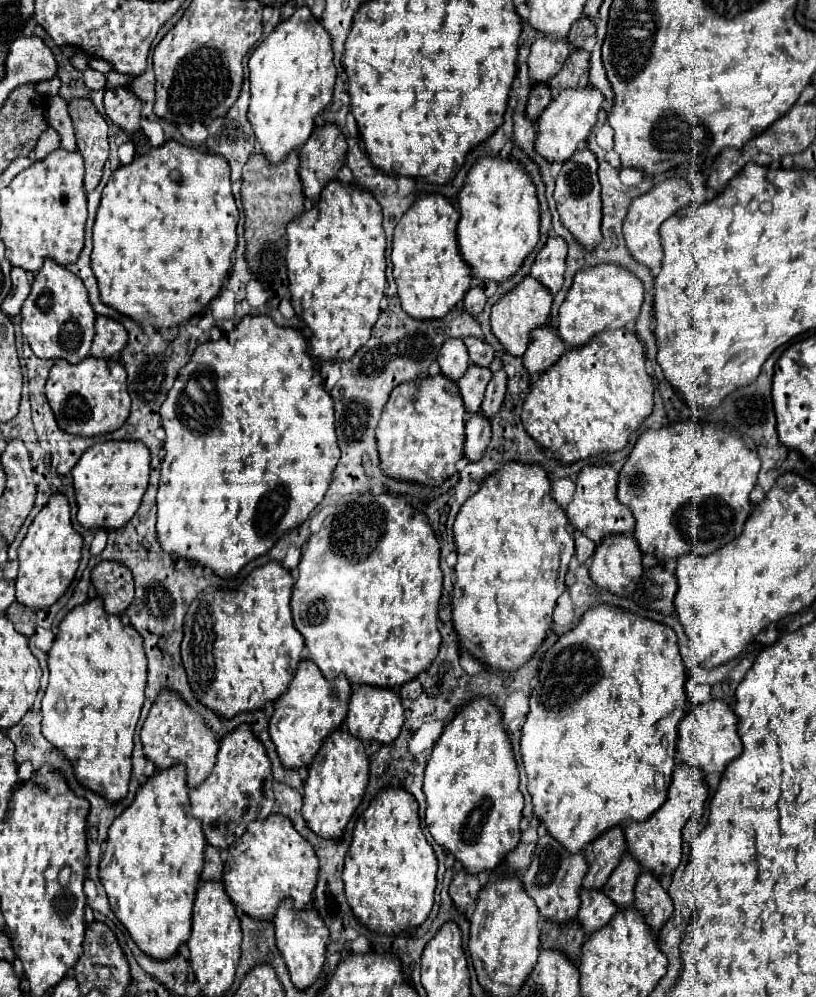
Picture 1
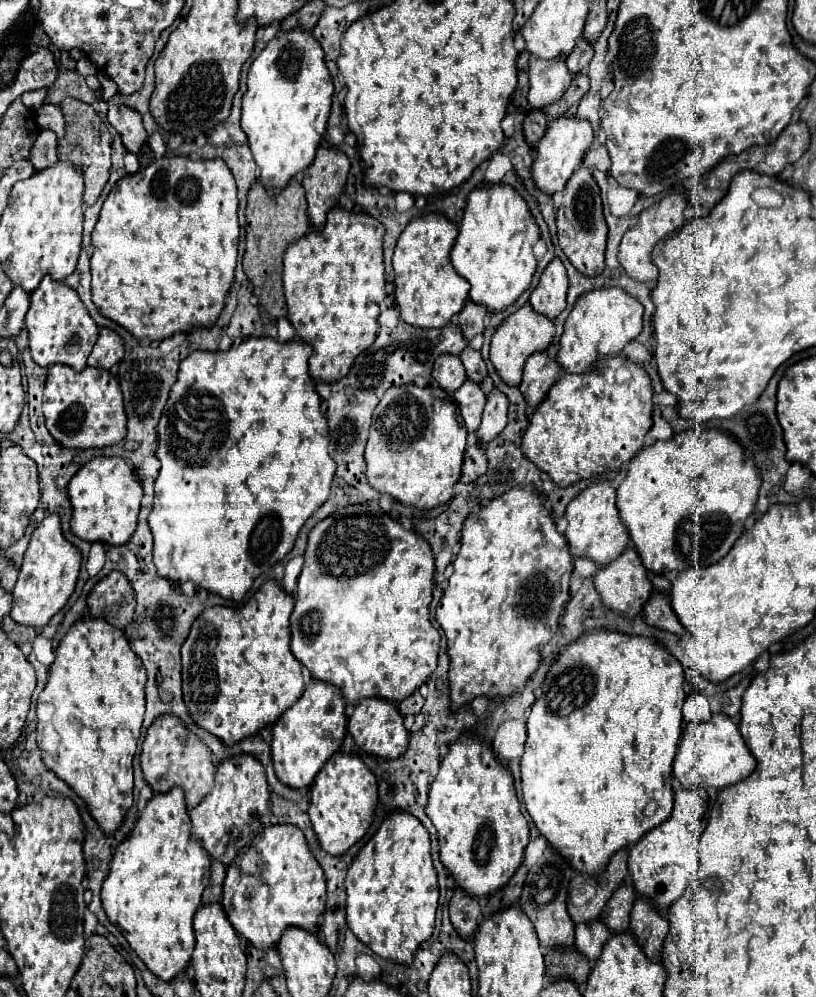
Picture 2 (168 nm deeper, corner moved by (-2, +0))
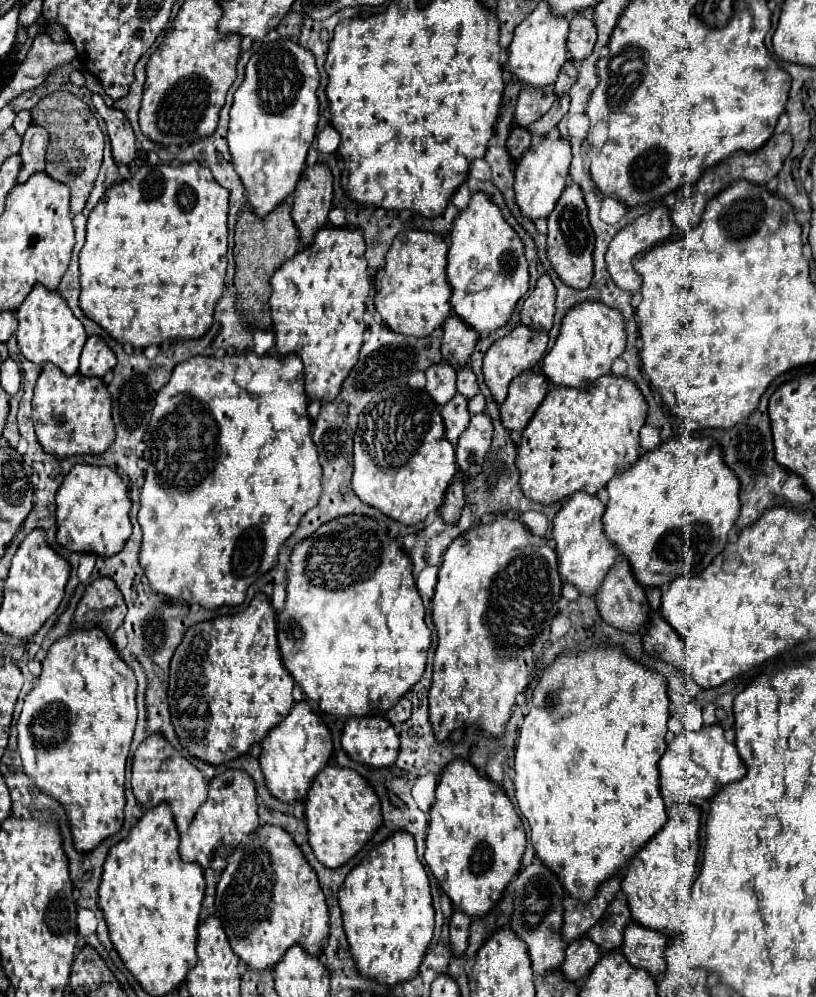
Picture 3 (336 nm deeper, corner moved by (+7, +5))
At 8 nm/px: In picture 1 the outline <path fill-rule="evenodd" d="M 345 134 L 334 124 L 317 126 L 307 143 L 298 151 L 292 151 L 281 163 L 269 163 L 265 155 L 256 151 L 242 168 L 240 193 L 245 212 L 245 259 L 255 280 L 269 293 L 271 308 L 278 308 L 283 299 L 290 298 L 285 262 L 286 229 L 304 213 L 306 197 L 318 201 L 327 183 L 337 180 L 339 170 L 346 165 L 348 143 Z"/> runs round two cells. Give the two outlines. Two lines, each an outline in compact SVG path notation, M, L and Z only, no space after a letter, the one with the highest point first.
M324 124L316 127L307 143L298 149L299 178L301 178L303 194L314 202L318 201L321 192L327 183L337 180L339 170L346 165L348 143L346 133L340 131L340 127L334 124Z
M256 151L242 168L241 200L245 212L245 259L255 280L259 281L263 289L269 293L268 305L271 308L278 308L279 303L290 298L288 272L285 262L287 236L286 229L289 223L301 216L305 211L305 198L301 178L299 178L300 159L297 151L292 151L286 159L279 164L272 164L267 161L265 155Z

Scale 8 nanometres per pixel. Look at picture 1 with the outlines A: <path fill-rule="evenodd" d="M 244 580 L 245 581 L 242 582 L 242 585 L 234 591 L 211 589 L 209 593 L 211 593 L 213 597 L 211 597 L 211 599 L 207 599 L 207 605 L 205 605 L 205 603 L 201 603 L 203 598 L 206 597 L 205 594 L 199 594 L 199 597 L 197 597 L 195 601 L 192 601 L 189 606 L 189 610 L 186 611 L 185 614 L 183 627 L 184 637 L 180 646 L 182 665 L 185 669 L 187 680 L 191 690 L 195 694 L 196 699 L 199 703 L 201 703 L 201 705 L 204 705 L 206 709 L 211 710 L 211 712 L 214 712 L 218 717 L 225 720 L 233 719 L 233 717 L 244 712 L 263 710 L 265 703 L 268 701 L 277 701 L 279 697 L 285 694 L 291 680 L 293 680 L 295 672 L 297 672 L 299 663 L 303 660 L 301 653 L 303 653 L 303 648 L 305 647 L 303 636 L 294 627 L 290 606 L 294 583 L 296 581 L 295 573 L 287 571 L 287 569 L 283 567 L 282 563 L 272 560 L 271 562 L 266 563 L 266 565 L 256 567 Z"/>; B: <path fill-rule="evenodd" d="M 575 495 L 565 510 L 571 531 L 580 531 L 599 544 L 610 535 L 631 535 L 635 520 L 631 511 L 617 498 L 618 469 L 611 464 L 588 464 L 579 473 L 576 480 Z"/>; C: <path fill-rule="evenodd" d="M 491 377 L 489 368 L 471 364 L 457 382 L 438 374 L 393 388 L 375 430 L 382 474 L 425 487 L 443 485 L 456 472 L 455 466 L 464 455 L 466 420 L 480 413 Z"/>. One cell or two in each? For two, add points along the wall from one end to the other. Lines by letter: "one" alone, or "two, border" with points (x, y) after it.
A: one
B: one
C: two, border (457, 382), (458, 393), (464, 409), (469, 415)

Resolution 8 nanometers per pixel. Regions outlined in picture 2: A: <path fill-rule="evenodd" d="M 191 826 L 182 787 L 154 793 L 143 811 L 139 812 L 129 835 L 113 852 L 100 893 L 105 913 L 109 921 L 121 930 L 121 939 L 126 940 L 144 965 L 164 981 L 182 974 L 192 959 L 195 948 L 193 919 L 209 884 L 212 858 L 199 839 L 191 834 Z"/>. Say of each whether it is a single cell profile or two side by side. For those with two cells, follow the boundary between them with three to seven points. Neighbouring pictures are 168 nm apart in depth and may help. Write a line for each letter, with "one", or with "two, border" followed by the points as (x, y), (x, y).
A: one

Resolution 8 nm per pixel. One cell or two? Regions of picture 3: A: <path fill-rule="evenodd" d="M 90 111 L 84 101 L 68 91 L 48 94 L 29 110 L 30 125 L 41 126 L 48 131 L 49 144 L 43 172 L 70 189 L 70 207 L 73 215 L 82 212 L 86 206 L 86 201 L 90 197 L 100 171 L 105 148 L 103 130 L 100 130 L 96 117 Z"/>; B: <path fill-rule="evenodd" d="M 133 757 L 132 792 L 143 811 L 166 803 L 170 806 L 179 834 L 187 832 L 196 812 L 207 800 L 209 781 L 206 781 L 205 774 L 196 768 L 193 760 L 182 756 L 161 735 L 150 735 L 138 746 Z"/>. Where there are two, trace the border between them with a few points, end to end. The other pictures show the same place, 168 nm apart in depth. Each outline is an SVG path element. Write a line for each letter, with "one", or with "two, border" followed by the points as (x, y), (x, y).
A: one
B: one

